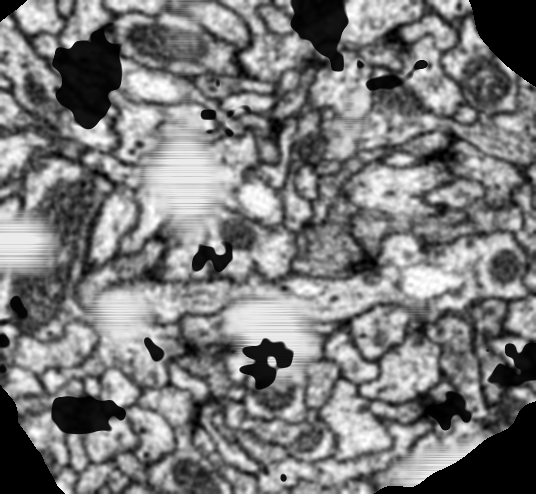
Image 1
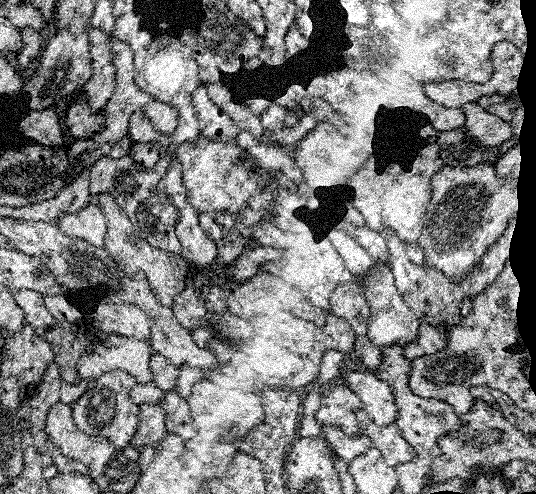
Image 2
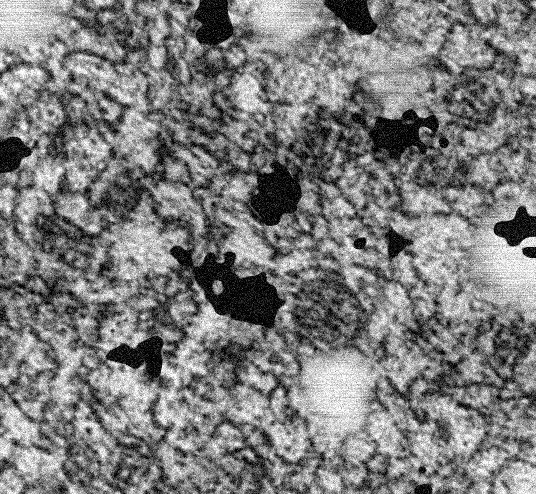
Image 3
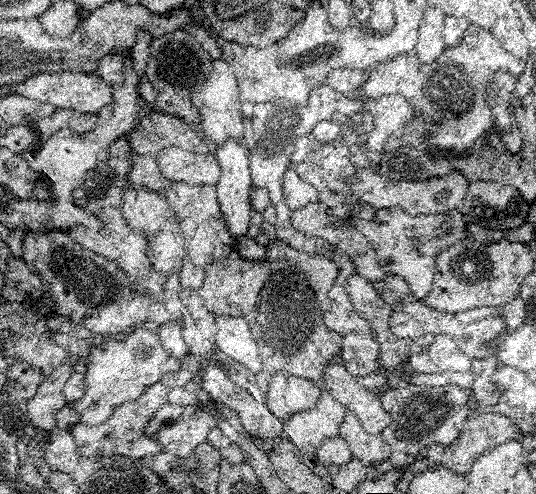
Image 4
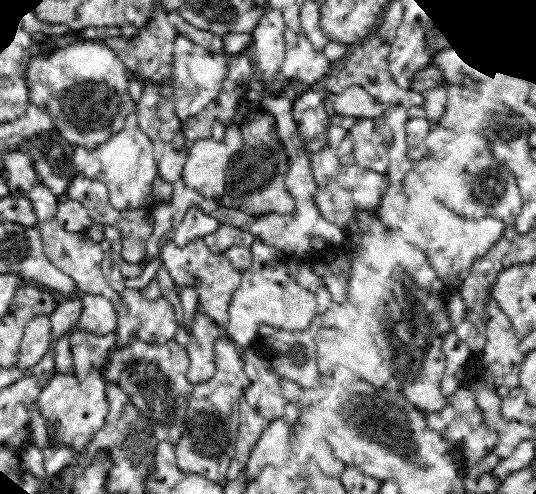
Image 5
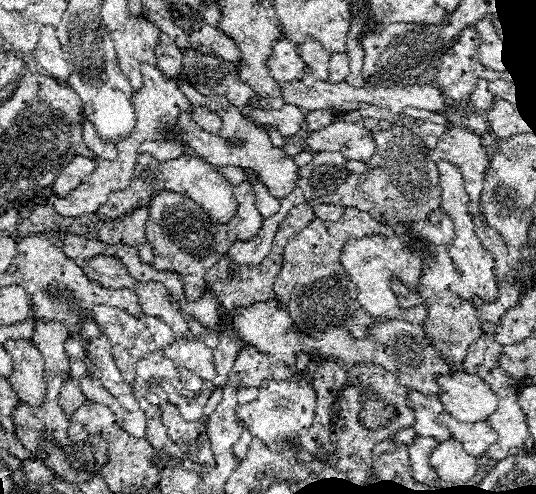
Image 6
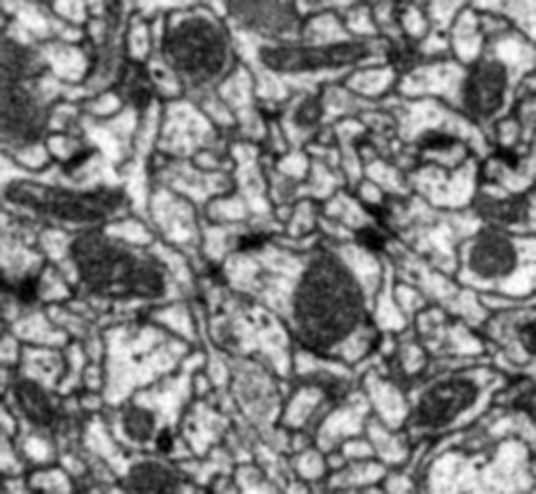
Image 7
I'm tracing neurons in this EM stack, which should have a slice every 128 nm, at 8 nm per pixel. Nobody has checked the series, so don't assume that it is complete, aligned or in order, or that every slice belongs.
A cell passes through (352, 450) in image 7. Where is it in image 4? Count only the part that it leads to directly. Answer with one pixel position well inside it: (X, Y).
(335, 451)

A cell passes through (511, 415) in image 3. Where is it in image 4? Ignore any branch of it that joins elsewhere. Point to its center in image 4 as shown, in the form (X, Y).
(520, 401)

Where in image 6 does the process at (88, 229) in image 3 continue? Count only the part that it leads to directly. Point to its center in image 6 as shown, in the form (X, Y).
(130, 231)

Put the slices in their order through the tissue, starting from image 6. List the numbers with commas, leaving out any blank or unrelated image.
6, 1, 2, 5, 7, 4, 3

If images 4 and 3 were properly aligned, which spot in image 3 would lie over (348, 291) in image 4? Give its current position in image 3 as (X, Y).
(390, 300)

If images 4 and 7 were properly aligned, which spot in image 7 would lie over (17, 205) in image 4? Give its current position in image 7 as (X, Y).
(41, 194)

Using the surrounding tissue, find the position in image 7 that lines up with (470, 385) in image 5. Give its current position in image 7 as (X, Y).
(31, 278)

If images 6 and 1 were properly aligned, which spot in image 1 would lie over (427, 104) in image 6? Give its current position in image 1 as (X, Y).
(380, 16)

